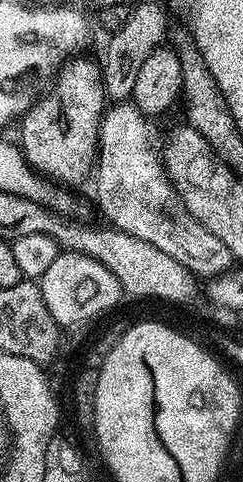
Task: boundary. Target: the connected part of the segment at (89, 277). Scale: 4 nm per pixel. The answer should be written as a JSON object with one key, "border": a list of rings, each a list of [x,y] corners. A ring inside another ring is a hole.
{"border":[[[61,251],[55,257],[54,263],[47,268],[47,273],[39,281],[43,301],[47,301],[47,309],[51,309],[51,317],[73,322],[85,316],[92,321],[99,320],[104,311],[109,311],[120,299],[123,292],[117,278],[111,274],[99,261],[74,251]]]}

